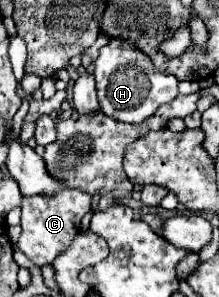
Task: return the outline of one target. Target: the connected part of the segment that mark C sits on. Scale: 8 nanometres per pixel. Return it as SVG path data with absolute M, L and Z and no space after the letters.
M63 189L55 197L23 197L21 205L21 237L17 249L21 249L35 265L49 265L63 249L71 245L81 229L81 219L91 211L91 195L81 189Z

